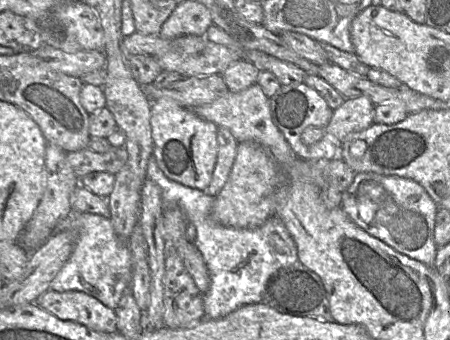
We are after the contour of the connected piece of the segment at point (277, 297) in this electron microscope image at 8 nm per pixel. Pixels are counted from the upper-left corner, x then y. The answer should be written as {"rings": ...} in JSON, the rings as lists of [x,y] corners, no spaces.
{"rings":[[[299,260],[290,266],[278,269],[270,276],[263,293],[262,303],[283,314],[320,318],[326,322],[333,322],[326,290],[320,277]]]}

